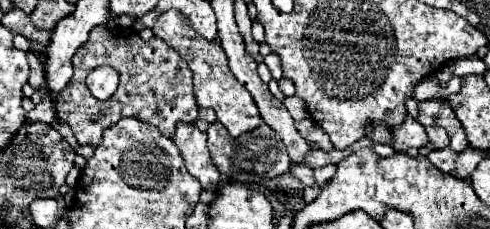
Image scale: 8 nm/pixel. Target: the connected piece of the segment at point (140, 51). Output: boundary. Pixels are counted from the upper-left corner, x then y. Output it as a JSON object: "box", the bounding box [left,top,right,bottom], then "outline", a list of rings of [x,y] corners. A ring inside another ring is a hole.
{"box":[55,26,199,146],"outline":[[[97,26],[91,30],[89,40],[73,56],[73,78],[57,96],[55,112],[59,120],[71,126],[79,144],[97,146],[101,142],[103,130],[117,124],[125,116],[141,118],[171,138],[177,122],[193,124],[197,120],[199,106],[187,62],[165,40],[151,38],[145,42],[131,28],[121,34],[121,28],[107,30]],[[97,66],[111,66],[119,72],[119,88],[107,100],[97,100],[85,84],[87,74]]]}

